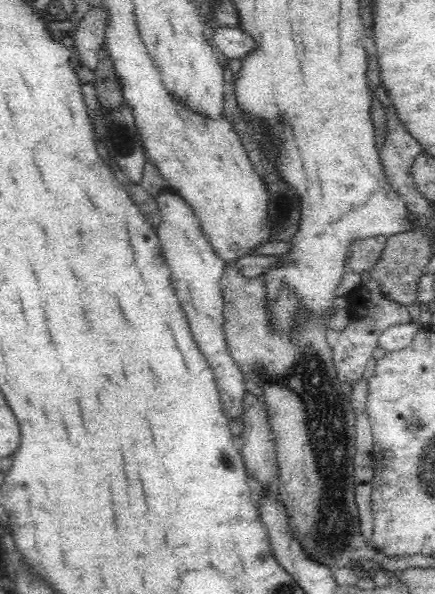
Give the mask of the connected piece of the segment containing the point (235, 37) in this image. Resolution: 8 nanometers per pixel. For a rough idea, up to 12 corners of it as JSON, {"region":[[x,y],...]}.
{"region":[[218,26],[209,33],[226,59],[243,59],[256,43],[240,28]]}

